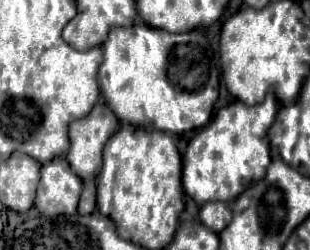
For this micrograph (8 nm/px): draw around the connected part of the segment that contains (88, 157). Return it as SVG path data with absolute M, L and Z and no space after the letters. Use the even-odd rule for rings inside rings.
M103 102L95 104L85 118L69 124L71 148L67 152L67 162L71 164L71 172L75 172L75 176L81 180L97 176L103 160L103 146L117 128L117 116Z

